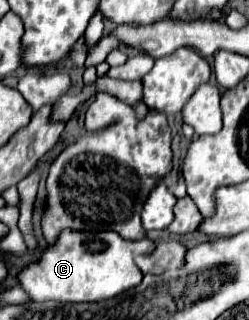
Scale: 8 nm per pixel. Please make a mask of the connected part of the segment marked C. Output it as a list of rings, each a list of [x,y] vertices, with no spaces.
[[[61,230],[55,244],[49,244],[35,262],[17,274],[17,278],[27,296],[35,302],[97,302],[137,286],[143,274],[135,258],[151,254],[153,250],[155,244],[151,240],[125,240],[113,230]]]

